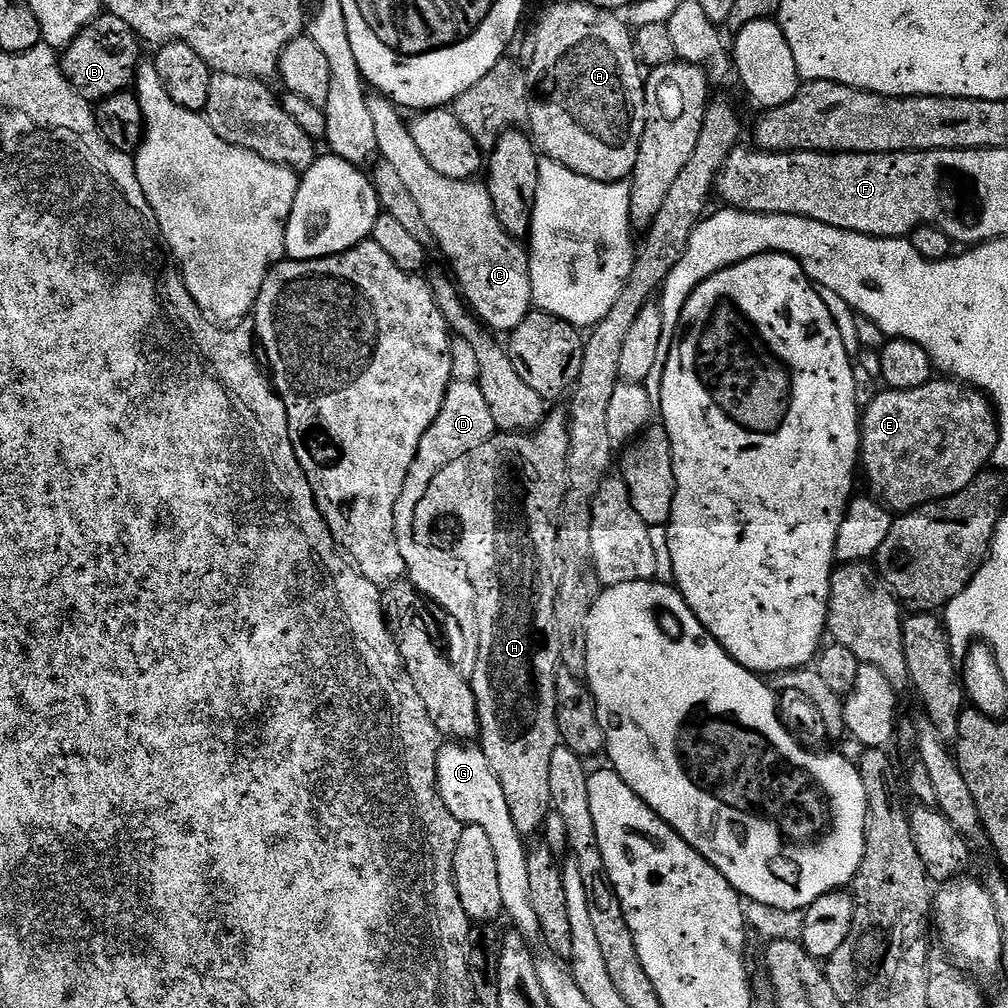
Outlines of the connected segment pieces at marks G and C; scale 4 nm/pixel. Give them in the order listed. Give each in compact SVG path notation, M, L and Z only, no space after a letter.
M460 742L445 743L436 756L436 785L442 802L446 802L446 810L450 810L450 814L454 814L462 826L480 826L486 830L494 846L494 859L498 862L503 915L512 919L511 927L515 931L528 938L535 937L540 927L534 915L534 902L530 902L526 840L514 826L510 806L506 806L506 794L502 794L502 786L486 762L486 754L476 746L465 746Z
M414 138L398 140L398 156L395 158L395 162L397 167L390 171L400 175L404 185L410 191L411 197L415 199L415 204L418 205L430 228L430 233L436 240L437 249L448 258L452 266L451 273L468 307L472 309L480 323L485 326L521 324L534 308L532 283L528 269L529 253L525 247L523 250L520 246L521 241L510 235L502 226L502 222L498 222L498 214L494 214L494 202L488 193L487 183L455 180L438 174L438 170L434 170L434 166L430 166L430 162L426 162L422 150L415 145Z

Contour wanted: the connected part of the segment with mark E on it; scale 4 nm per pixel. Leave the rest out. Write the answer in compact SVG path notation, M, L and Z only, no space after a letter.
M933 378L926 386L918 386L918 390L883 390L872 401L868 408L863 409L862 419L860 421L860 464L862 465L862 476L868 479L868 484L873 488L871 491L879 496L885 505L893 513L903 514L911 512L913 508L920 508L924 504L932 504L936 500L944 500L947 496L958 494L974 482L981 472L989 467L992 455L998 442L1000 425L998 423L998 413L991 400L983 392L967 385L961 384L952 378Z

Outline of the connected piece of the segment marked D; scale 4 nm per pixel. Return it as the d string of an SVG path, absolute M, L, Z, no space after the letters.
M472 378L453 379L442 402L442 410L438 410L438 418L434 418L430 430L422 434L422 442L418 442L418 454L406 474L406 482L402 482L402 494L398 494L398 502L394 506L394 534L398 538L398 550L402 554L407 583L460 627L460 636L464 639L464 657L458 660L458 667L466 678L471 678L474 674L480 653L474 586L469 579L465 579L464 571L458 566L446 562L441 556L430 554L420 548L420 545L414 545L410 522L415 504L422 502L422 497L426 490L430 490L430 482L434 482L436 475L446 466L450 466L450 462L462 458L462 454L478 450L482 442L497 435L497 432L494 414L490 414L490 406L486 406L486 397L483 396L479 383Z

